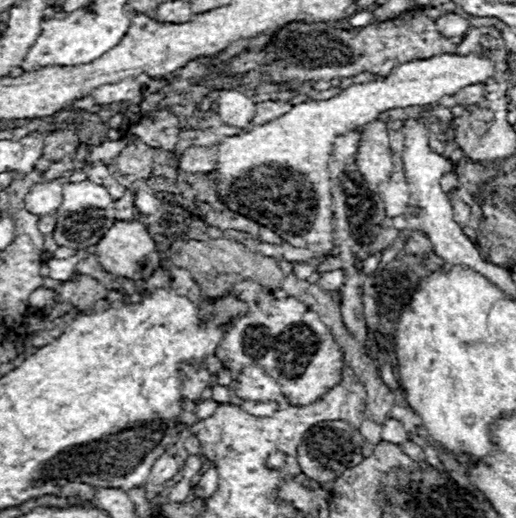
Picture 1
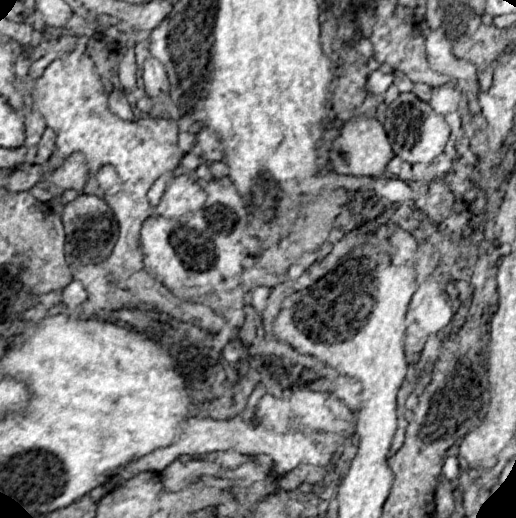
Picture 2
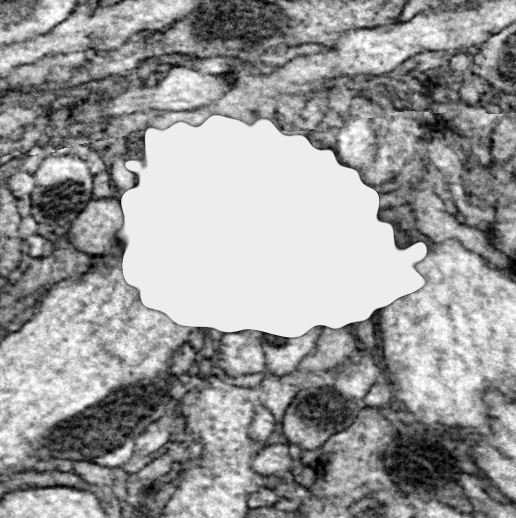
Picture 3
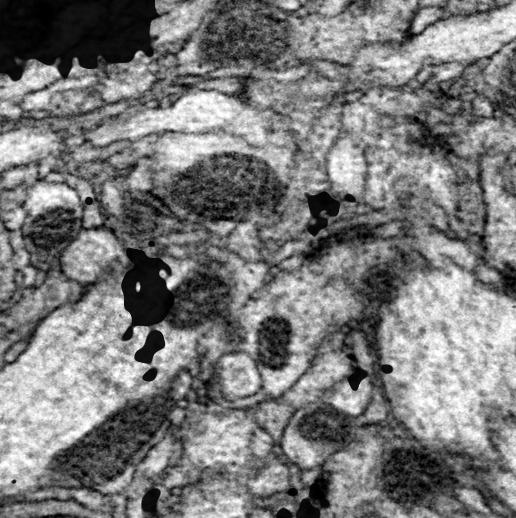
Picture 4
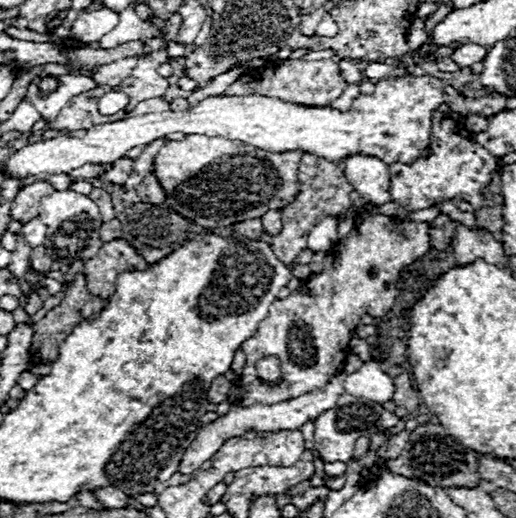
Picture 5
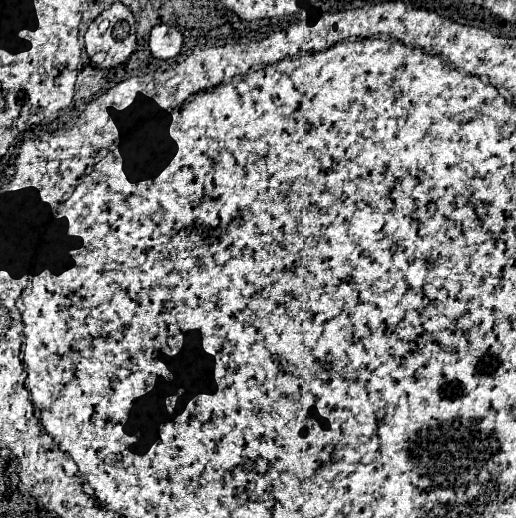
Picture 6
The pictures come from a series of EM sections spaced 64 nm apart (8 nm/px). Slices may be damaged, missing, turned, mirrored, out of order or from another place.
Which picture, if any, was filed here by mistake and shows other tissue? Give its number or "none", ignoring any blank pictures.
6

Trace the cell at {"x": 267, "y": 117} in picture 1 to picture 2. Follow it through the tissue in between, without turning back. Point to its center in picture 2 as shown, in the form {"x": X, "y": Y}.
{"x": 412, "y": 347}

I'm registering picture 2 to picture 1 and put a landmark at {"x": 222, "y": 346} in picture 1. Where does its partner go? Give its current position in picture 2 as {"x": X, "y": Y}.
{"x": 233, "y": 186}

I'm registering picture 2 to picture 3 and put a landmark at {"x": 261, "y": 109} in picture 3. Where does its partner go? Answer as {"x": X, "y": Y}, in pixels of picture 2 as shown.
{"x": 369, "y": 368}

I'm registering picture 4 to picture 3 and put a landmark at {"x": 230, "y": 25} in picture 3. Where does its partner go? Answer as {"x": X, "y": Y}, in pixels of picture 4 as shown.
{"x": 241, "y": 44}

